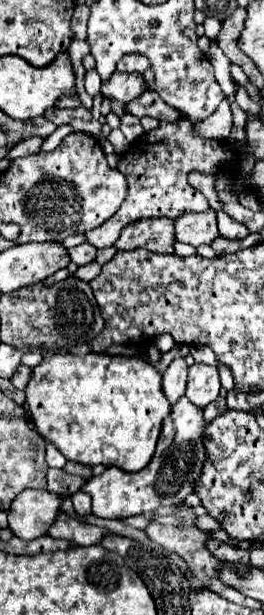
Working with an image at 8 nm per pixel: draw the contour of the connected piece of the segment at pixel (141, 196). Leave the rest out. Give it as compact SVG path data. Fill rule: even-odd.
M183 118L177 122L161 122L159 128L153 132L143 134L135 142L131 142L129 150L119 160L119 172L127 180L127 198L121 204L119 212L107 220L107 224L101 224L99 228L85 234L85 240L93 244L95 248L107 248L113 246L121 234L121 230L143 218L179 218L185 212L205 212L210 207L203 194L199 194L187 184L187 172L199 170L203 174L215 176L215 172L227 168L233 172L233 158L237 158L237 150L229 146L227 142L219 140L205 140L195 136L191 120ZM223 162L227 162L223 166Z

